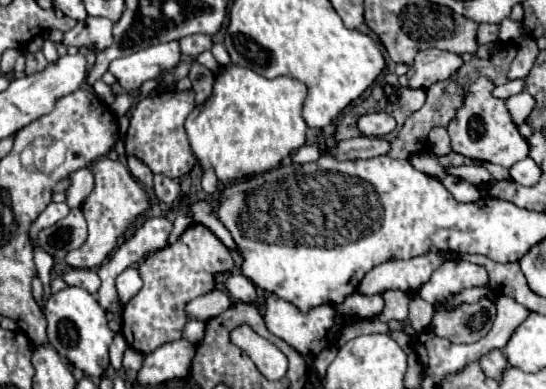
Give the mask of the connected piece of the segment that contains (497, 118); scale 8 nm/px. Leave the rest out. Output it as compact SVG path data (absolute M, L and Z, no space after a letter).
M480 77L466 93L466 103L462 109L458 109L458 115L450 121L448 133L452 139L454 153L460 153L460 155L476 159L476 161L498 163L508 169L516 161L528 157L528 143L526 143L526 139L520 137L516 125L510 119L510 113L506 111L504 101L494 99L490 95L492 89L494 89L494 85L486 77Z

